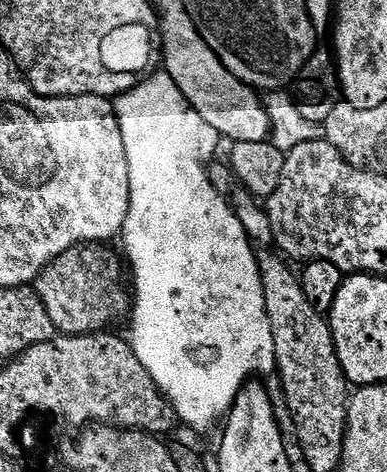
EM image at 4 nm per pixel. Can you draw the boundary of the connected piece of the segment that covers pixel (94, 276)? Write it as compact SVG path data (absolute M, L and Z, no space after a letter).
M83 244L65 251L46 266L44 271L44 282L46 278L44 301L48 308L48 316L51 317L57 333L61 335L101 333L107 327L105 325L109 322L110 316L122 314L125 310L127 313L127 302L125 304L122 300L110 300L109 298L114 290L114 282L120 278L120 264L117 256L108 249L110 248L104 244Z

